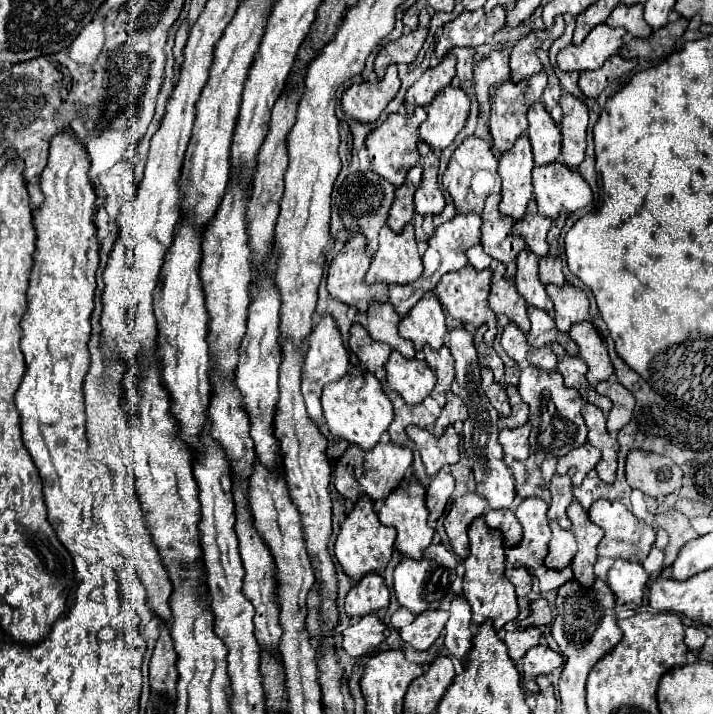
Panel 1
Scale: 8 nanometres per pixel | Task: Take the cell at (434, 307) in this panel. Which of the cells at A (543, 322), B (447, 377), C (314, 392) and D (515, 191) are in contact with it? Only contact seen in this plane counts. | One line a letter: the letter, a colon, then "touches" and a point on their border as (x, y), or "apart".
A: apart
B: touches (432, 348)
C: apart
D: apart

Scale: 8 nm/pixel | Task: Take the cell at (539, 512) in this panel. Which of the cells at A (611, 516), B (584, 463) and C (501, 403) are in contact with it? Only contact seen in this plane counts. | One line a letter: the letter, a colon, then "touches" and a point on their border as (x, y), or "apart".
A: apart
B: apart
C: apart

